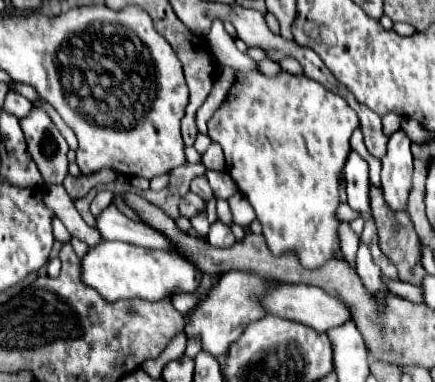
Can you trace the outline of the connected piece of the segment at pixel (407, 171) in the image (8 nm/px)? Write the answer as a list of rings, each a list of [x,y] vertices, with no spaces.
[[[397,131],[389,137],[387,153],[381,159],[381,163],[383,163],[381,189],[385,201],[393,211],[405,211],[413,175],[411,139],[407,137],[405,131]]]

